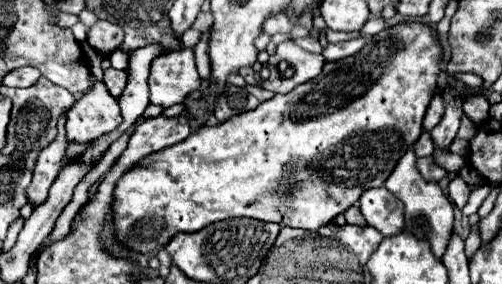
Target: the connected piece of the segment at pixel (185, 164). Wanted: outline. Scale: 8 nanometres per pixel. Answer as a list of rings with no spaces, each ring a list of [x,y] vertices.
[[[401,22],[393,28],[385,28],[379,34],[373,36],[373,40],[369,40],[361,52],[345,58],[345,60],[337,60],[337,62],[325,62],[323,72],[309,80],[307,84],[301,84],[297,88],[293,88],[289,94],[275,94],[271,100],[261,102],[253,112],[245,112],[239,114],[235,118],[229,118],[223,124],[217,126],[203,126],[199,130],[195,130],[187,140],[165,148],[161,152],[155,152],[151,156],[145,158],[145,162],[137,164],[133,170],[129,170],[115,186],[115,194],[113,194],[113,216],[115,216],[115,226],[117,226],[117,238],[119,242],[123,242],[125,246],[129,246],[131,250],[139,250],[139,252],[153,252],[159,246],[165,246],[175,234],[179,232],[195,232],[205,228],[211,222],[217,220],[225,220],[225,218],[233,218],[233,216],[247,216],[247,218],[255,218],[261,222],[275,222],[279,226],[291,226],[291,228],[303,228],[303,230],[319,230],[321,226],[329,224],[335,216],[343,214],[347,208],[351,208],[353,204],[357,204],[357,200],[361,198],[361,194],[369,188],[379,188],[385,184],[385,180],[389,178],[389,174],[393,172],[397,160],[415,144],[415,140],[421,136],[423,130],[423,116],[433,100],[433,96],[437,94],[437,78],[439,72],[443,68],[445,60],[443,60],[443,46],[439,42],[437,32],[423,22]]]

